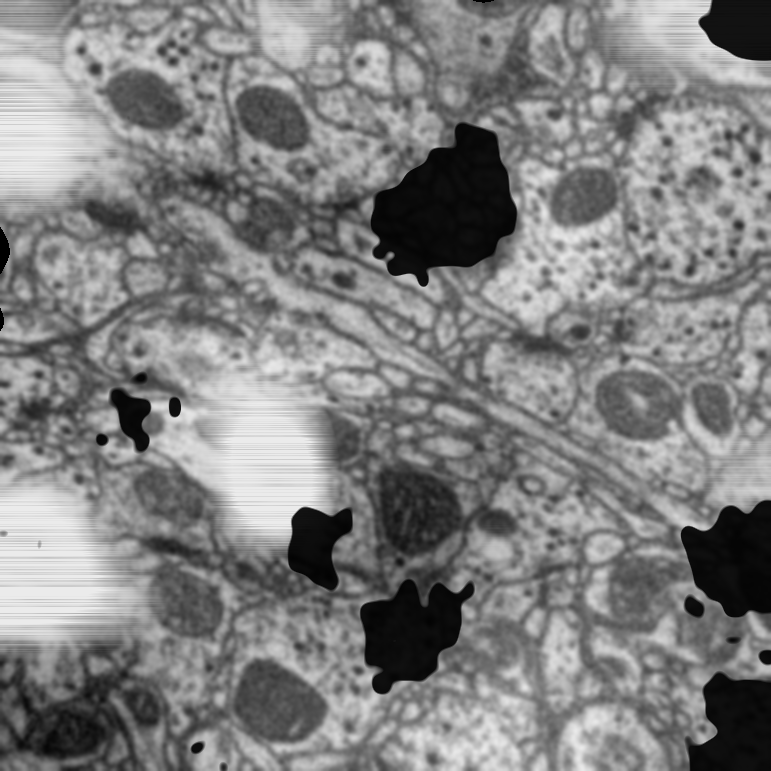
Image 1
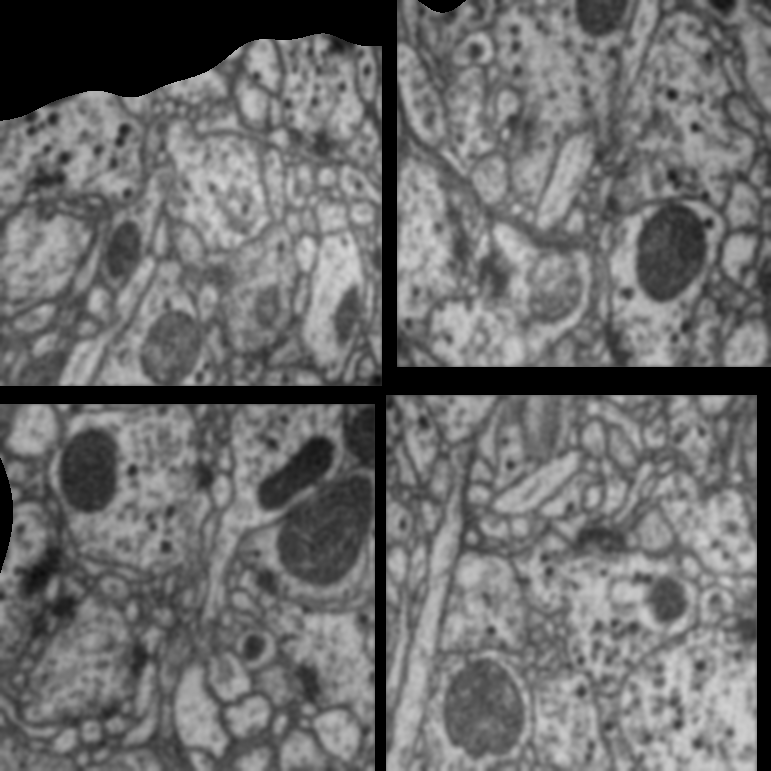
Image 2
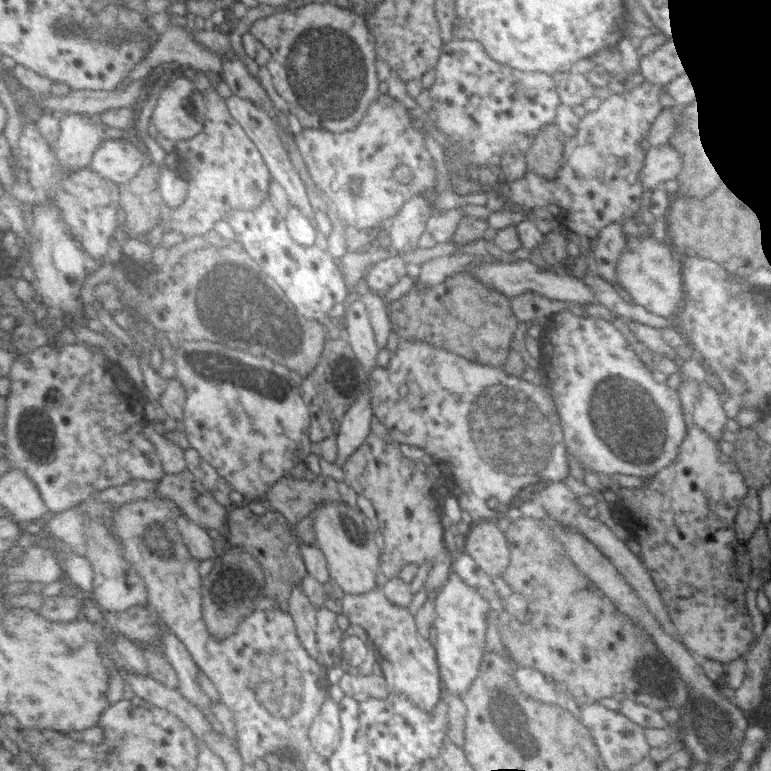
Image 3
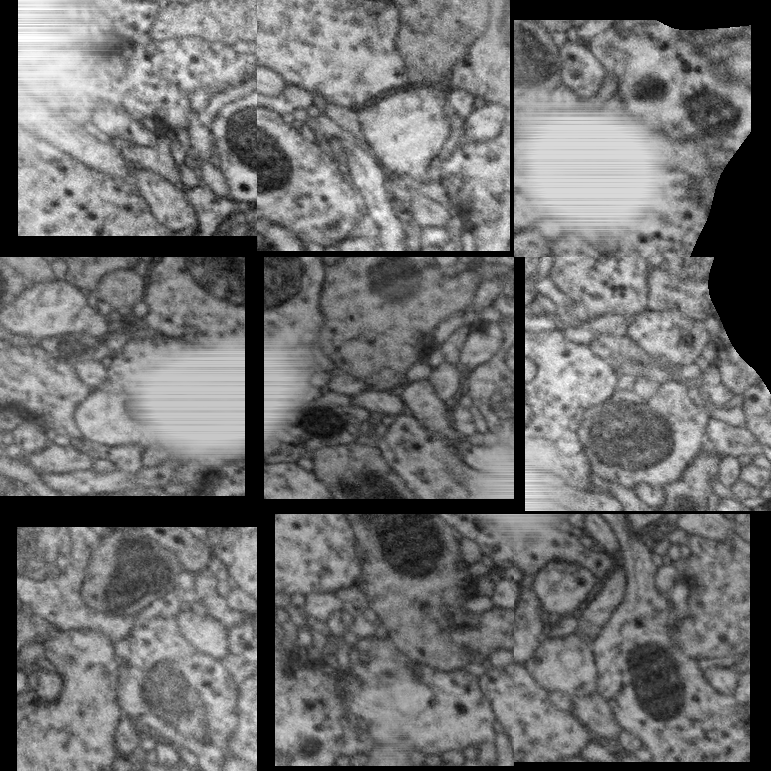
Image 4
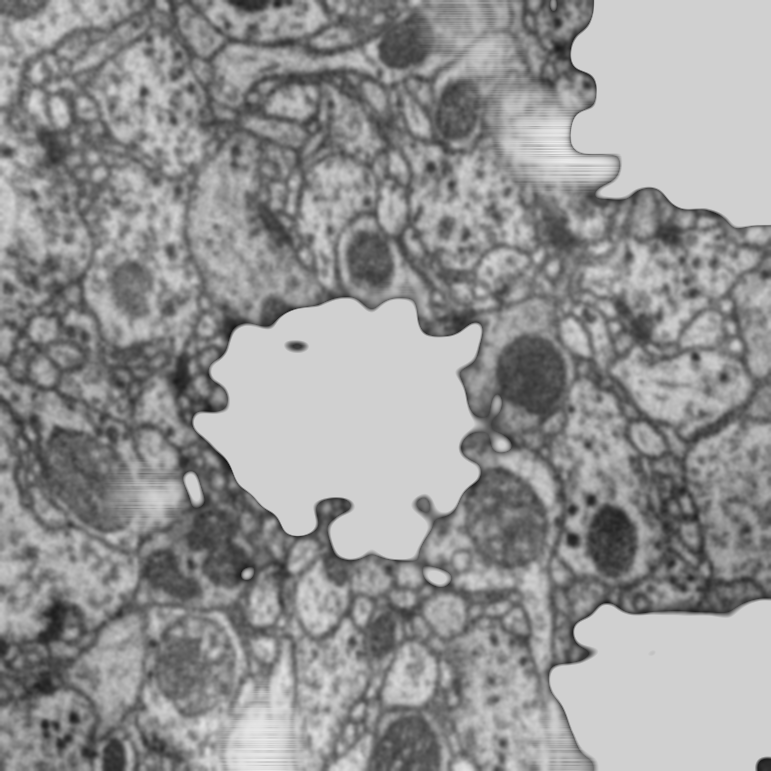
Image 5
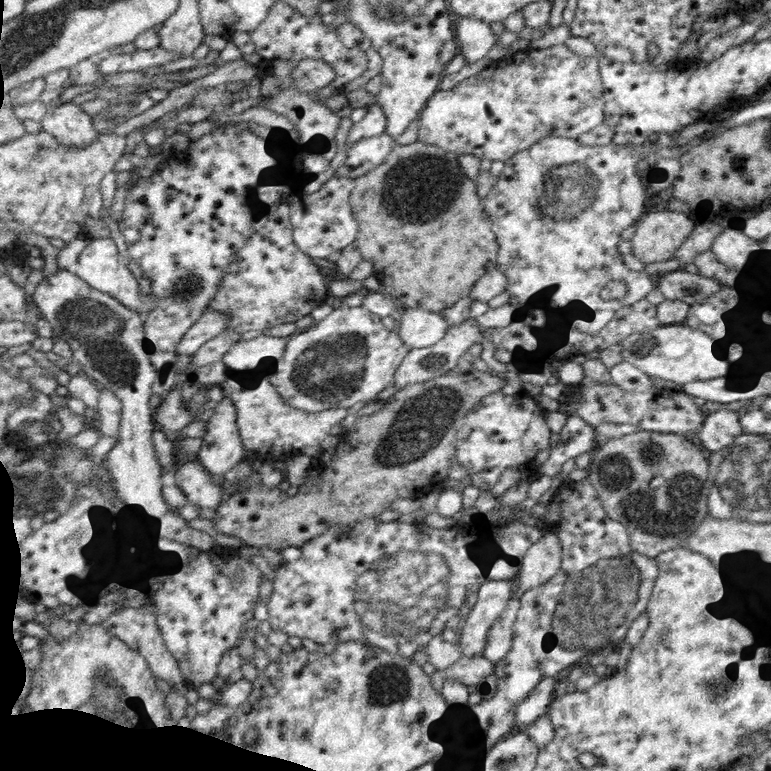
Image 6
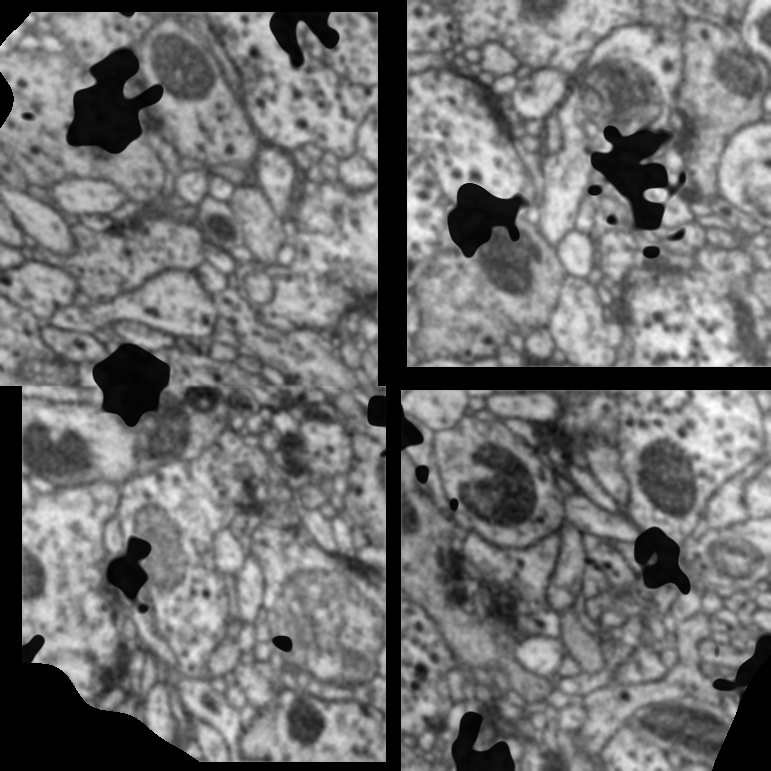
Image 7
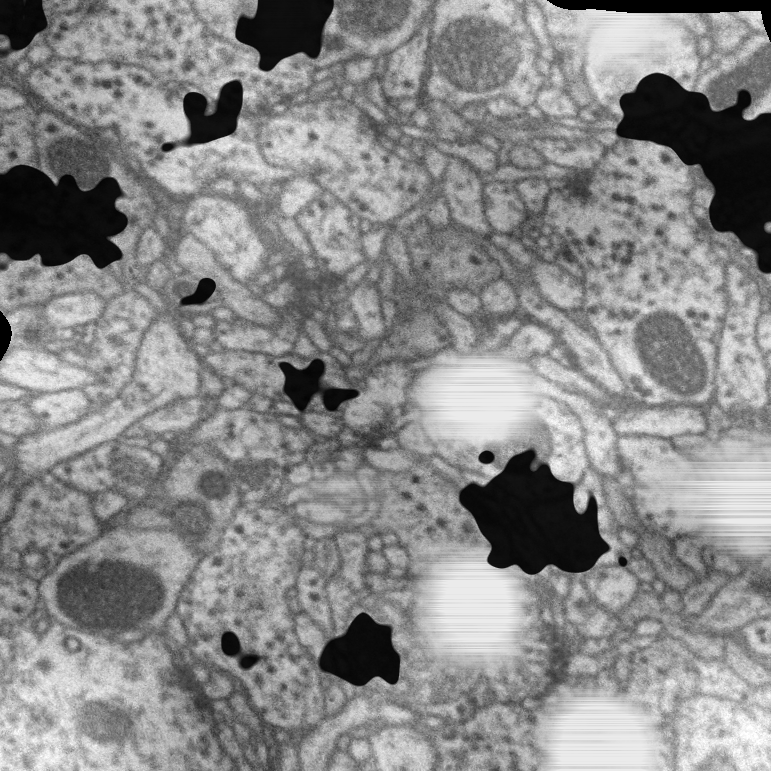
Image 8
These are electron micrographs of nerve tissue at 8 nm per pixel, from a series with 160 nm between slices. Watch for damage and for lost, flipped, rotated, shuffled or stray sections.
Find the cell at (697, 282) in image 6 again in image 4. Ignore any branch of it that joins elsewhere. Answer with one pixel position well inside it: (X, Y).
(74, 348)

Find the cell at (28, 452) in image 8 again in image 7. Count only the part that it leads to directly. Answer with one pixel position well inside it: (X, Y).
(174, 303)

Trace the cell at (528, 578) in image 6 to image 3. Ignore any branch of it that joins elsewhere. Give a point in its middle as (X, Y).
(201, 546)

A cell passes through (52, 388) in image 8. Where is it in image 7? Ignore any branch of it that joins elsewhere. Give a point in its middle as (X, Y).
(36, 219)

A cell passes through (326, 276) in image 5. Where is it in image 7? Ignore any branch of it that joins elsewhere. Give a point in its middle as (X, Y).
(517, 580)

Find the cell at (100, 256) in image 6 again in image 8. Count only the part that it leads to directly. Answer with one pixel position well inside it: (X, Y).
(770, 332)

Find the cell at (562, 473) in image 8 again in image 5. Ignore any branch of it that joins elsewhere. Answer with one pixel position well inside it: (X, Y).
(378, 279)

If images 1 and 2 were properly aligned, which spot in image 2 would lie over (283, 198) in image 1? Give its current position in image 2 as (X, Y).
(600, 279)

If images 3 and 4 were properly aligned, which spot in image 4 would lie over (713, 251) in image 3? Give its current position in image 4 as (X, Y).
(406, 57)

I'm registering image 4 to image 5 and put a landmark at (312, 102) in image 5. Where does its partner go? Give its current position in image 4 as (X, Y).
(565, 574)

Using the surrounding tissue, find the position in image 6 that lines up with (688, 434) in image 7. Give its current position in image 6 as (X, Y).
(183, 236)

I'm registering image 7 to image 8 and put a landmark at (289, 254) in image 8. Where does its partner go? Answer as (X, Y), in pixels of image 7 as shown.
(342, 238)

